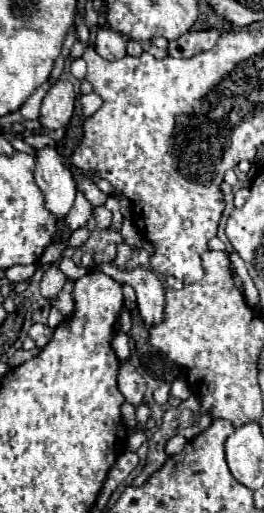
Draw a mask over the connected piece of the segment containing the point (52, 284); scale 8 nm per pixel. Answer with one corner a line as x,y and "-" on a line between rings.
57,265
45,267
43,277
41,277
41,295
45,299
53,299
53,295
57,295
57,291
65,285
65,281
67,281
67,277

